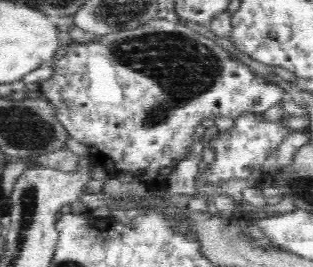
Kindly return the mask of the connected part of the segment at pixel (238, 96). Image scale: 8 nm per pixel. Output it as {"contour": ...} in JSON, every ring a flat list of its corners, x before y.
{"contour":[[167,18,146,21,135,29,101,35,91,43,71,40,65,56,54,60,52,67,54,74,39,83,39,90,55,106,57,119,70,137,89,148,92,165,101,166,112,174,131,173,136,180,146,184,150,194,164,190,167,175,187,157,196,135,195,127,199,127,201,121,263,114,287,96,283,88,256,74,217,42]]}

